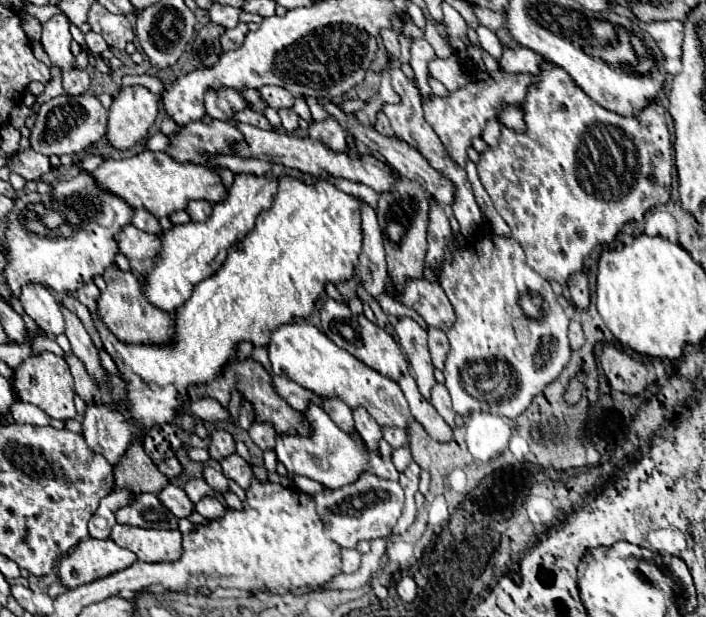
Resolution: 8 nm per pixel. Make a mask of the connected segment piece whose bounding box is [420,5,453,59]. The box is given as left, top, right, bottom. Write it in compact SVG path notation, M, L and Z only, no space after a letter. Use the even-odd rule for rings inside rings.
M426 5L425 7L420 7L420 8L423 11L426 20L426 26L424 30L425 39L433 47L438 58L441 59L449 58L453 54L453 52L451 51L446 41L437 32L435 23L431 19L430 14L427 11Z

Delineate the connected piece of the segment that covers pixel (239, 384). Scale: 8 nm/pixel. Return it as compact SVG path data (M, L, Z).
M233 359L227 365L227 369L223 371L221 377L217 377L215 381L211 381L207 385L191 389L191 395L193 395L193 399L197 399L197 397L215 397L221 405L227 405L233 389L239 389L243 393L243 399L249 399L253 403L255 413L257 413L257 417L255 417L257 421L271 421L273 427L277 429L277 433L301 433L301 435L309 435L309 425L305 423L303 415L299 411L291 409L283 399L277 397L273 385L271 385L271 375L259 363L255 363L253 359L247 359L245 363L239 363L239 361Z

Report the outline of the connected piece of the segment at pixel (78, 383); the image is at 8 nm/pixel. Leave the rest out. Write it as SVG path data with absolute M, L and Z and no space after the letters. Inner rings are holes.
M69 353L67 355L67 363L69 363L69 369L71 369L71 375L75 379L75 393L85 401L85 403L91 403L93 397L95 397L95 391L97 391L97 385L95 381L91 381L83 361L79 361L75 357L75 353Z

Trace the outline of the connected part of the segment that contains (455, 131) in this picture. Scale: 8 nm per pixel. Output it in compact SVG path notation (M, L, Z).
M497 71L493 75L481 73L477 79L471 79L465 87L451 93L449 99L435 97L429 105L423 105L425 121L433 127L433 131L439 135L445 149L451 153L451 157L463 167L467 161L467 147L471 145L471 139L481 135L483 125L497 115L497 109L503 103L523 103L523 97L527 97L527 85L539 77L537 73L525 73L525 75L509 75L503 71Z

